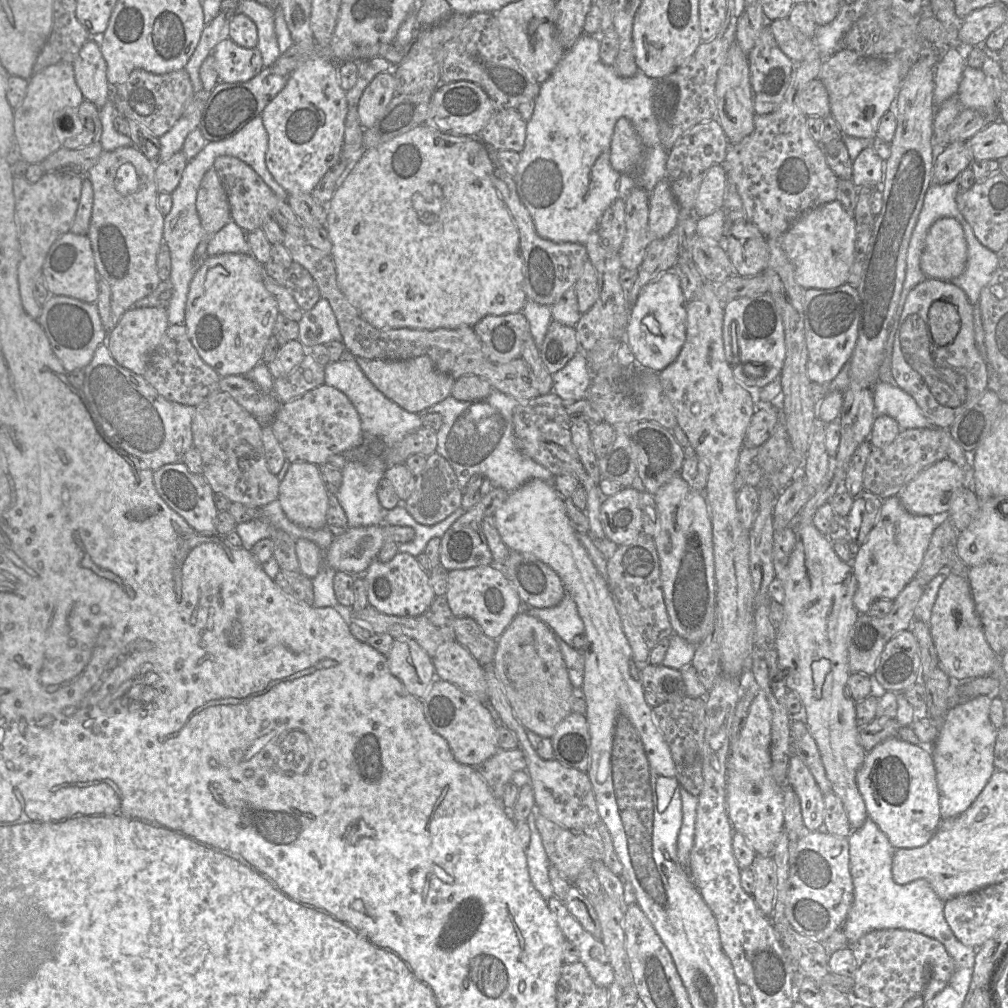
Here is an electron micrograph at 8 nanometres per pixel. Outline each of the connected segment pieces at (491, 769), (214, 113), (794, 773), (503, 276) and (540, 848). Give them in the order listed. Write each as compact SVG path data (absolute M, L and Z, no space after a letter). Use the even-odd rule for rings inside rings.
M521 749L498 750L493 756L473 767L484 779L494 797L502 802L505 785L513 773L526 770L526 760Z
M264 67L258 75L246 82L219 82L209 92L199 123L206 142L230 137L247 122L260 116L266 105L283 90L286 82L287 76L278 74L274 67Z
M797 755L790 756L788 784L800 799L803 823L807 831L823 829L824 794L808 766Z
M422 124L378 147L364 150L342 185L336 188L326 210L326 229L332 242L331 256L336 267L338 285L350 304L376 328L435 330L473 327L488 315L521 312L527 301L518 229L492 184L488 174L487 146L478 136L446 134Z
M534 805L526 822L530 828L530 843L526 849L527 867L530 880L541 896L548 901L553 895L553 888L549 879L550 862L545 852L540 833L536 827L538 809Z

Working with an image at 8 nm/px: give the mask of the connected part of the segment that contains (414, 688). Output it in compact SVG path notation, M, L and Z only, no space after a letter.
M395 639L387 660L391 673L417 698L423 698L436 679L432 658L412 639Z

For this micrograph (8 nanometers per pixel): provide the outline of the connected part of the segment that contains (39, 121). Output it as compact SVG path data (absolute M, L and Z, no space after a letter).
M57 63L34 73L28 80L27 92L22 103L14 109L14 141L20 147L22 159L28 164L40 164L48 156L63 147L67 139L80 134L83 131L83 124L78 115L78 107L83 100L82 92L76 84L72 63Z

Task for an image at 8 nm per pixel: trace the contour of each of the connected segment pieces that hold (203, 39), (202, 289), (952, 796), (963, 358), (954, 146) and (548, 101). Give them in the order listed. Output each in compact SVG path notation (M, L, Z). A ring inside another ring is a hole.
M220 11L212 22L205 25L197 47L185 65L195 93L203 90L199 75L201 64L212 53L218 41L221 40L221 29L228 16L231 17L232 15L226 15L226 13Z
M249 253L207 256L189 286L184 325L200 358L220 377L245 375L262 356L279 309L263 282L263 268Z
M979 695L958 704L948 710L940 726L931 753L936 768L942 819L965 812L984 790L996 770L994 750L998 729L990 721L991 702L990 696Z
M926 278L909 293L895 334L891 356L891 370L894 383L911 395L933 427L948 429L965 410L973 406L988 389L989 368L982 359L976 344L974 332L973 305L965 292L950 281ZM934 301L944 301L954 305L960 316L960 330L948 345L937 346L933 340L928 312Z
M966 141L953 142L937 149L933 163L932 183L942 185L953 181L973 161Z
M582 34L574 46L565 53L549 78L540 84L540 90L535 98L535 106L532 117L526 124L526 139L523 150L519 153L520 160L517 165L516 174L513 179L516 182L517 192L523 205L529 211L533 220L537 234L544 239L556 243L580 243L585 244L593 230L598 230L598 224L605 210L619 198L624 198L636 187L641 187L650 193L658 182L666 179L666 162L668 151L662 146L658 137L658 125L653 111L653 90L656 87L656 80L638 71L629 78L620 77L613 66L605 65L599 56L600 37L596 35ZM621 117L627 118L637 132L643 146L643 156L639 164L629 173L620 174L614 170L610 164L611 140L614 133L616 122Z

